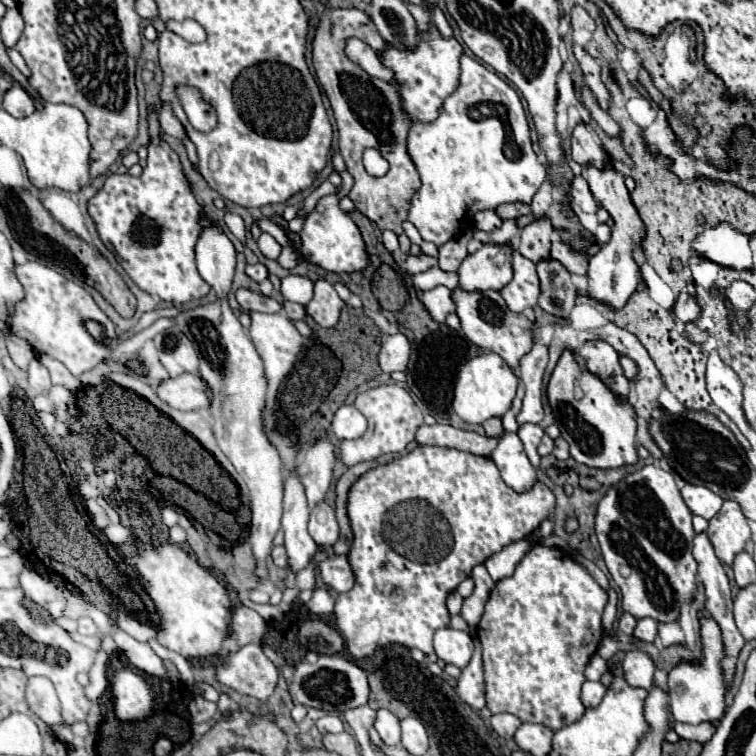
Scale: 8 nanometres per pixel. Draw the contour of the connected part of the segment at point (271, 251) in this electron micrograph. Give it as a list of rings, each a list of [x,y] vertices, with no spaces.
[[[261,233],[261,237],[259,237],[259,249],[261,249],[261,253],[265,255],[265,257],[269,257],[269,259],[277,259],[279,257],[279,253],[281,253],[281,245],[275,241],[275,237],[271,237],[269,233]]]

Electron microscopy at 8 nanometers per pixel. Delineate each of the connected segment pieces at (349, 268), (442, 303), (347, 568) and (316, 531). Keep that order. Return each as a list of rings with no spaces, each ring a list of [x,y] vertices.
[[[331,193],[327,197],[319,199],[317,207],[307,217],[299,235],[303,241],[303,249],[301,249],[303,259],[307,259],[309,263],[317,263],[325,271],[357,273],[357,271],[365,271],[369,267],[369,253],[367,253],[363,235],[361,235],[359,227],[355,225],[355,221],[339,209],[337,193]]]
[[[435,287],[423,293],[423,303],[433,315],[435,321],[445,321],[449,313],[453,313],[453,301],[451,301],[451,291],[447,287]]]
[[[335,555],[319,563],[319,575],[321,581],[337,593],[347,593],[355,585],[355,573],[347,555]]]
[[[321,501],[313,507],[309,517],[309,535],[319,545],[335,545],[339,539],[339,525],[335,519],[335,507]]]

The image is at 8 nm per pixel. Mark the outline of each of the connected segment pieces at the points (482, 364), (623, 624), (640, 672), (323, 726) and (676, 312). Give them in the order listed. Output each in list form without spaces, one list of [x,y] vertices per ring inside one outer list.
[[[497,353],[477,355],[461,367],[453,395],[453,411],[469,425],[479,425],[489,417],[503,417],[515,399],[517,383],[517,375]]]
[[[623,613],[621,615],[621,619],[619,619],[619,631],[623,631],[625,635],[631,635],[635,625],[637,625],[637,619],[631,613]]]
[[[627,651],[625,659],[623,659],[623,671],[625,671],[625,679],[633,687],[649,689],[653,685],[655,665],[653,665],[651,657],[643,651]]]
[[[325,715],[317,721],[317,729],[321,733],[341,733],[343,731],[343,721],[337,715]]]
[[[681,291],[677,303],[675,303],[673,309],[671,309],[671,313],[673,313],[675,319],[679,319],[679,321],[683,321],[683,323],[695,321],[695,319],[701,315],[701,305],[699,305],[697,299],[691,297],[687,291]]]

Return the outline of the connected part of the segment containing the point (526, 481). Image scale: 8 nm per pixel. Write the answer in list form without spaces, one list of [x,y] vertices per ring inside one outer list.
[[[517,433],[503,435],[491,453],[491,459],[499,467],[503,481],[515,491],[525,491],[533,485],[533,481],[537,481],[535,467],[531,465]]]

